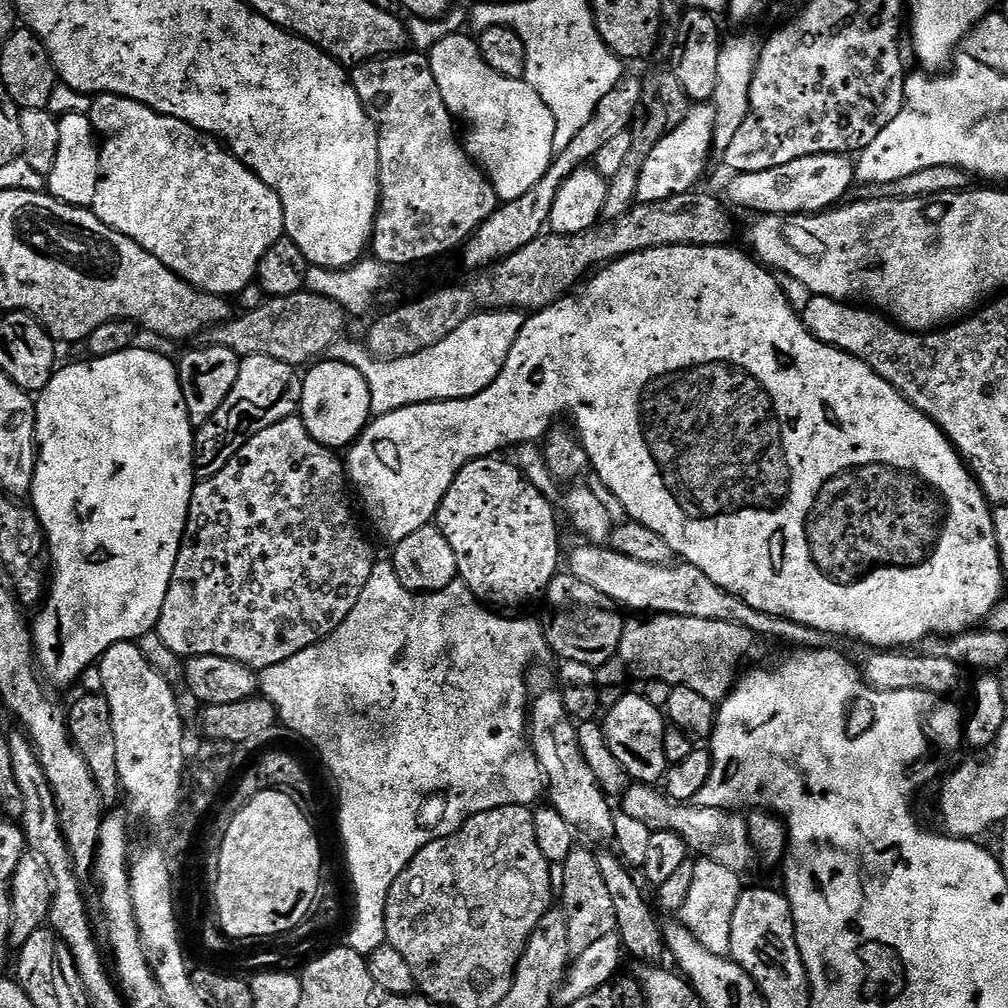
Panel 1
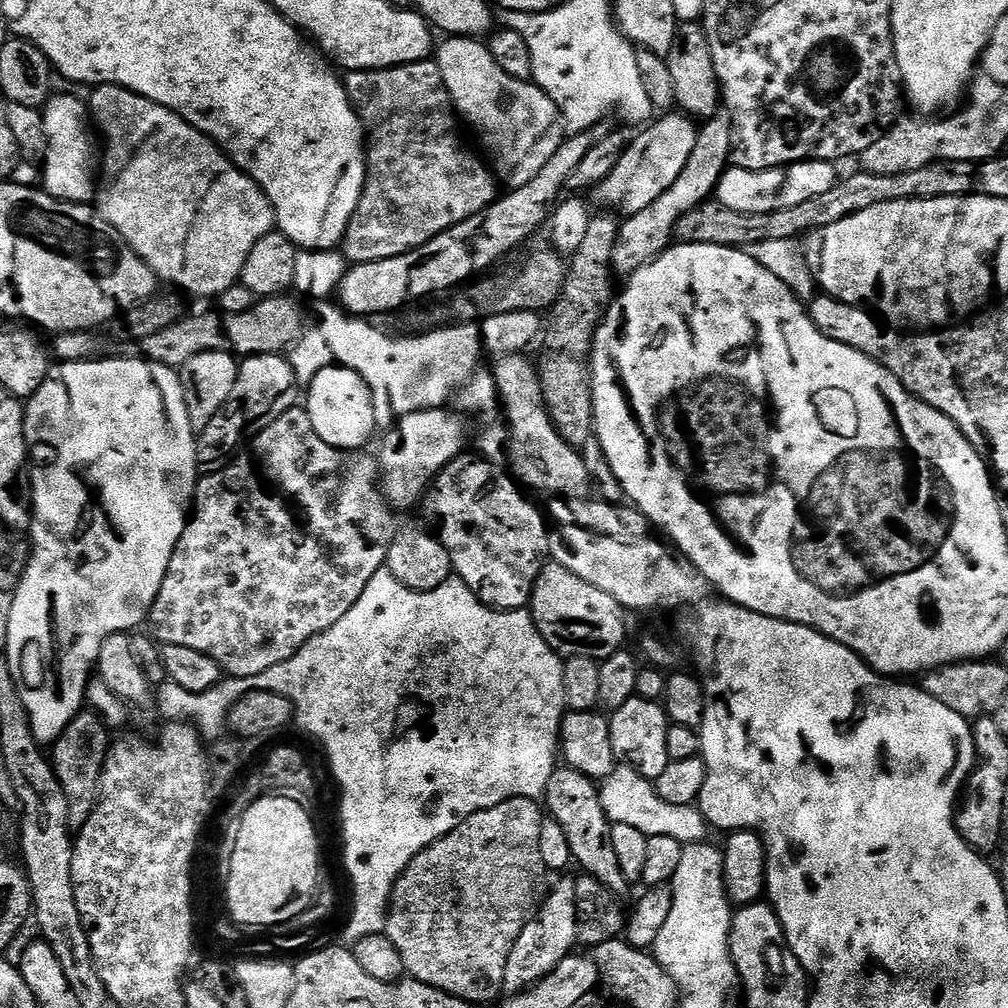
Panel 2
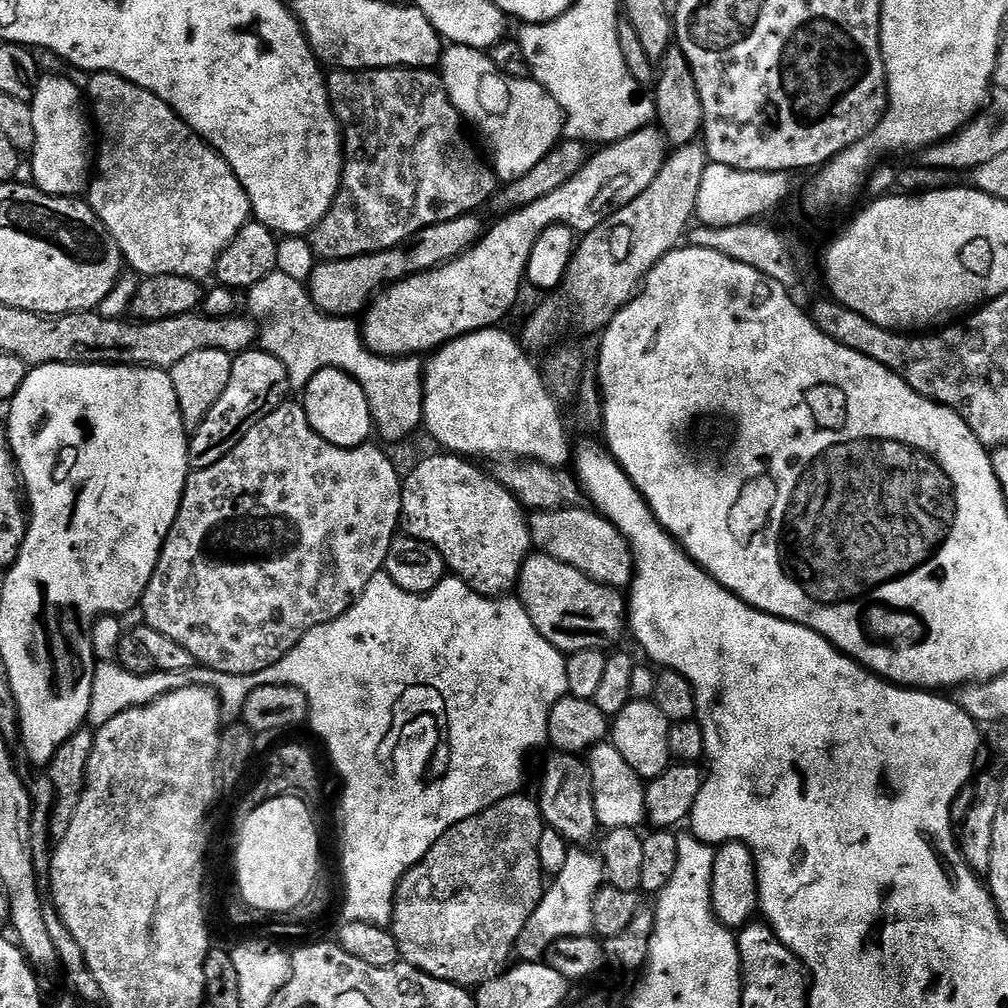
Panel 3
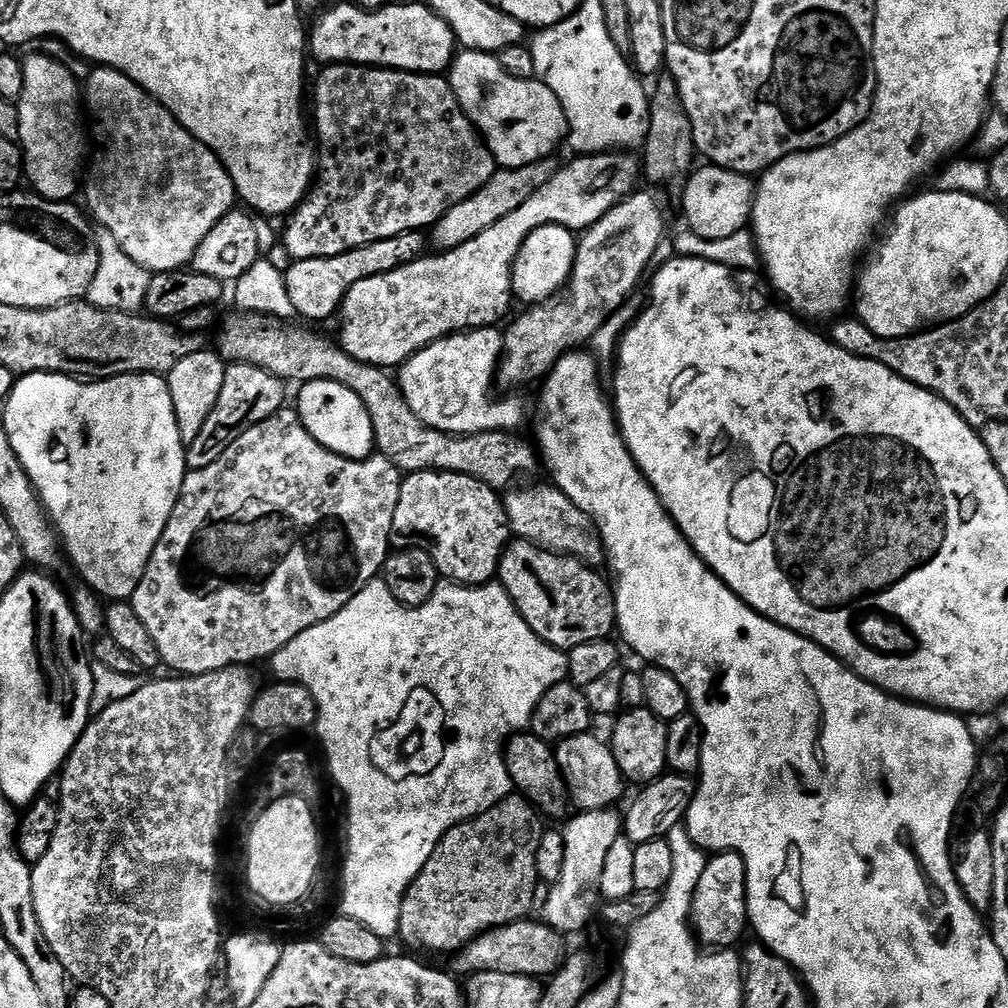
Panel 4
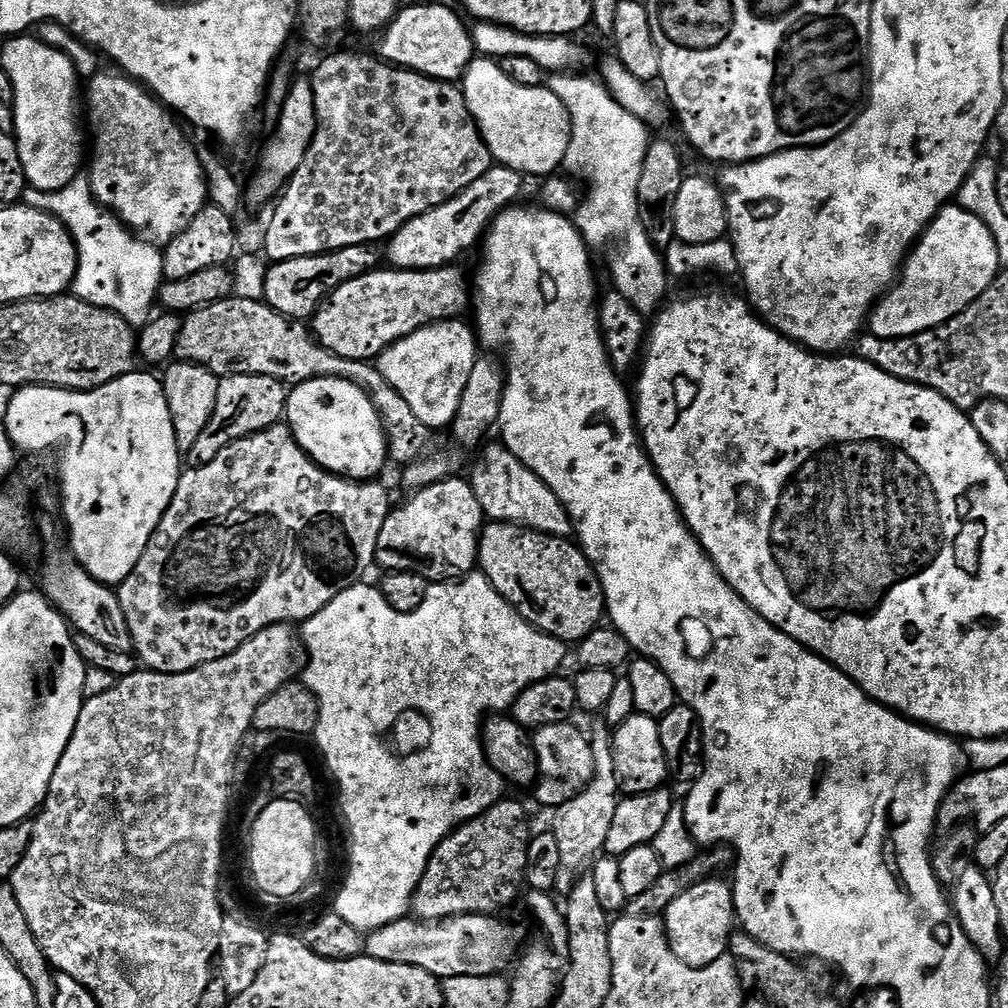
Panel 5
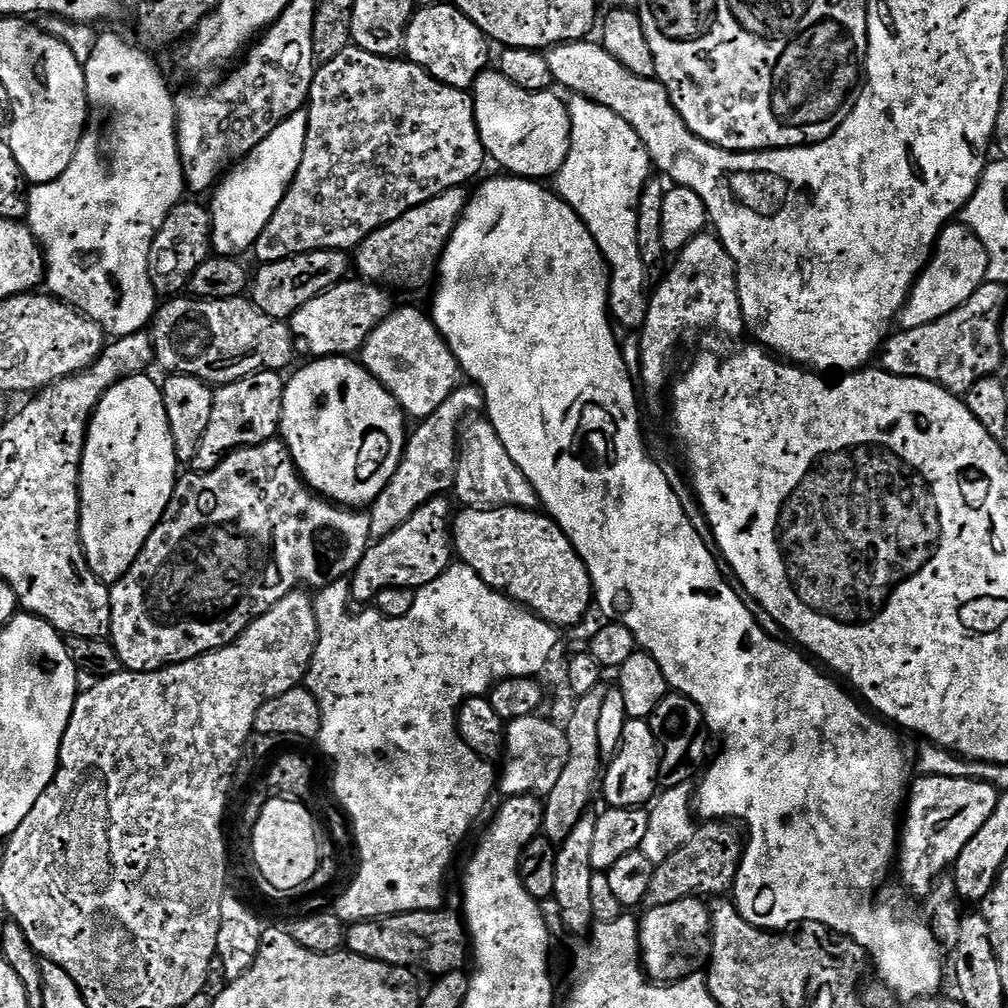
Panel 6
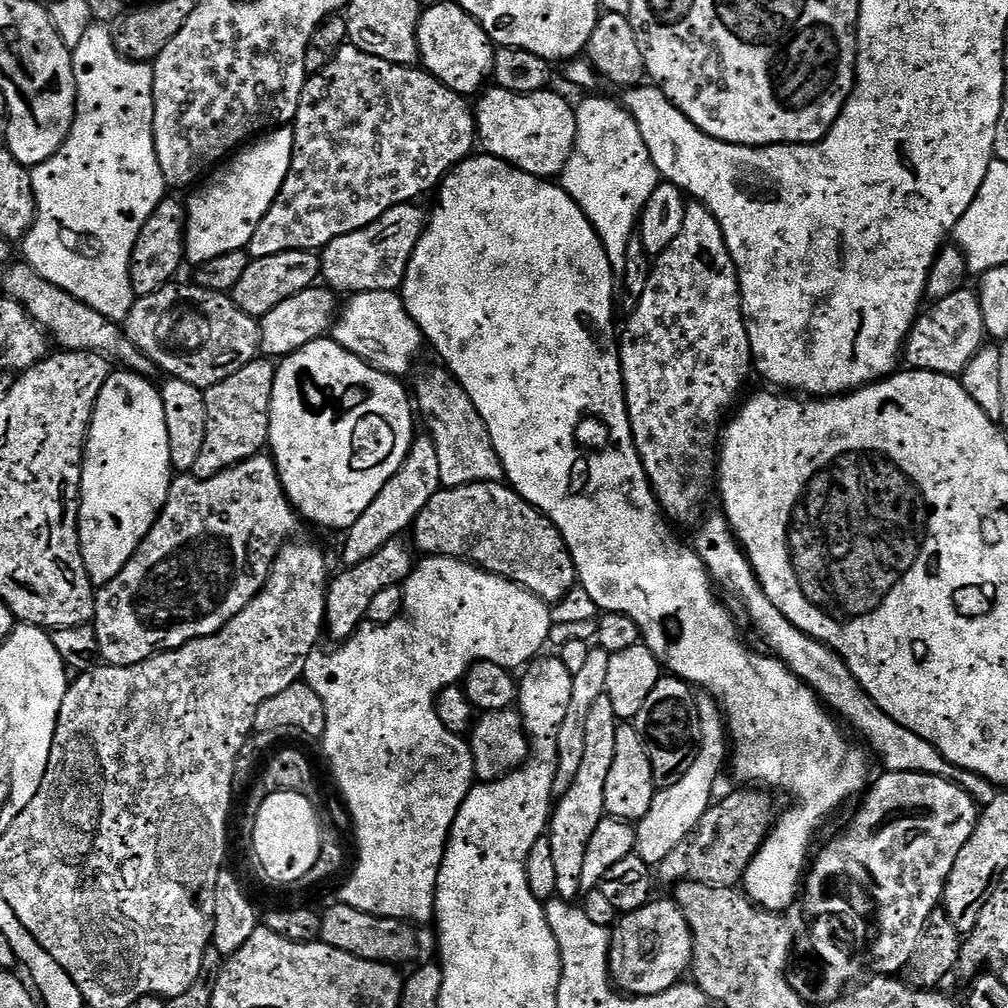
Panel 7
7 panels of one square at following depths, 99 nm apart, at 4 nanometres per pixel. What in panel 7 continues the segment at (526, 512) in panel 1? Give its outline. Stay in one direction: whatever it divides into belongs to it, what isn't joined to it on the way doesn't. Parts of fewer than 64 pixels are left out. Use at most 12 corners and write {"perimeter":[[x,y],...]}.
{"perimeter":[[392,540],[328,581],[324,627],[336,642],[365,623],[381,590],[412,575],[414,552]]}

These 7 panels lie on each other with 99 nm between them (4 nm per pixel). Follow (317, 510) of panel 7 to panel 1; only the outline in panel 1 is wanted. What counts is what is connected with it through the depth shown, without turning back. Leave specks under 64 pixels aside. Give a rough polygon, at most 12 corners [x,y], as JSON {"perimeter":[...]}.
{"perimeter":[[324,358],[303,373],[298,415],[344,450],[373,415],[367,378]]}

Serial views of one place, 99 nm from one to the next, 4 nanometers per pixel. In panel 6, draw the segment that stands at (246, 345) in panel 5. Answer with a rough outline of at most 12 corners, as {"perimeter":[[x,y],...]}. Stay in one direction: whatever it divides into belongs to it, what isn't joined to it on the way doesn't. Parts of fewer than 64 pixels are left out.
{"perimeter":[[244,296],[165,299],[156,364],[210,386],[297,355],[291,327]]}

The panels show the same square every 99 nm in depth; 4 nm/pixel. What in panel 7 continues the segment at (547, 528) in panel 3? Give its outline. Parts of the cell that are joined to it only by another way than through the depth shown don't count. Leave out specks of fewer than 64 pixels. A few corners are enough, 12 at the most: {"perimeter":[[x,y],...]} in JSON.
{"perimeter":[[447,368],[414,372],[441,485],[501,483],[470,394]]}

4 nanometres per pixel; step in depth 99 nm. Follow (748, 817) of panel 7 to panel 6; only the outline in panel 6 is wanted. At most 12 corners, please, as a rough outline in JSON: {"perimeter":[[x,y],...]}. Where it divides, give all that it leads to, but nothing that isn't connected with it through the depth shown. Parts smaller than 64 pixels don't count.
{"perimeter":[[704,822],[656,865],[644,904],[719,897],[745,845],[728,822]]}

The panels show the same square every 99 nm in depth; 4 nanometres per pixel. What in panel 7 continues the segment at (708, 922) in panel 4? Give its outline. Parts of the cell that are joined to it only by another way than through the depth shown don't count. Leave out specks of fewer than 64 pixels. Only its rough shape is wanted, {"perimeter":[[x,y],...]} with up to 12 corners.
{"perimeter":[[673,899],[615,921],[608,956],[630,996],[675,988],[692,927]]}

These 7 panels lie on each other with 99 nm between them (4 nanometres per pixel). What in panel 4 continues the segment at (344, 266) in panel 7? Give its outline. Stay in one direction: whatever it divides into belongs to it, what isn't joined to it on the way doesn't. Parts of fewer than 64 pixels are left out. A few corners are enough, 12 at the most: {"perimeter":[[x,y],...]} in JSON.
{"perimeter":[[549,158],[498,170],[432,225],[447,250],[478,238],[542,190],[561,166]]}

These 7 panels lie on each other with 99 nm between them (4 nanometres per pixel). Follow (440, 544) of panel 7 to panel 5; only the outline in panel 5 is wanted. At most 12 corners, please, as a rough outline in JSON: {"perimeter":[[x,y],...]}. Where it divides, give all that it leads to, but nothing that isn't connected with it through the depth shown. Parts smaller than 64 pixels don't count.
{"perimeter":[[488,522],[478,568],[545,636],[605,619],[571,539]]}

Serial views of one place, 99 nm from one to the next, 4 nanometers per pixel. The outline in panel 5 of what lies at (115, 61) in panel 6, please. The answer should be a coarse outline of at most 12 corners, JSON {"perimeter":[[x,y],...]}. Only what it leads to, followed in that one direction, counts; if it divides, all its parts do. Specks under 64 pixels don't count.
{"perimeter":[[87,179],[27,203],[76,243],[71,291],[133,329],[153,319],[164,253]]}

